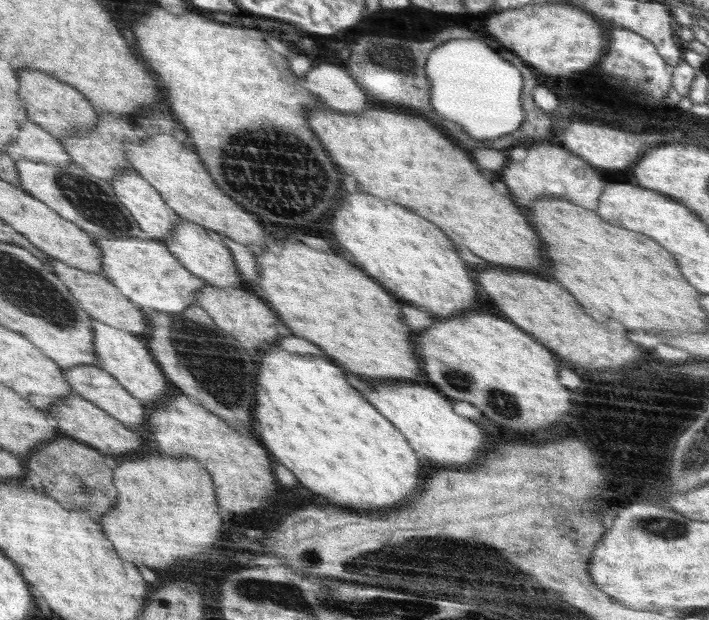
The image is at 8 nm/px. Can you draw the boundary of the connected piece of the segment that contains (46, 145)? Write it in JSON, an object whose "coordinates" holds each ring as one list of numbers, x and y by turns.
{"coordinates":[[30,119,22,124,20,131,19,138,10,142,6,148,8,156,15,162,34,160,34,162,46,162,56,166,73,163,60,140,45,132,41,126,34,124]]}

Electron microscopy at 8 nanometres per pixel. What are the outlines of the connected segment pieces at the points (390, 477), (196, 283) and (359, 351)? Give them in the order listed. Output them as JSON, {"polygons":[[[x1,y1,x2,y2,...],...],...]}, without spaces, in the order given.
{"polygons":[[[266,348,264,354,260,356,262,358,262,364,260,364,260,372,258,372,258,384,256,384,256,406,254,406,254,426,258,432,255,432,259,438,262,446,266,446,274,458,286,466,288,470,294,472,294,476,306,486,310,488,312,492,324,496,324,498,330,498,332,502,336,504,342,504,342,506,348,506,348,508,356,508,356,510,392,510,392,508,398,508,396,504,406,504,410,502,416,494,418,494,418,488,420,488,420,460,416,456,416,452,410,448,410,444,406,440,406,437,394,428,393,424,390,424,372,404,368,404,350,384,346,384,346,376,342,372,342,368,334,366,332,362,324,360,324,358,314,358,314,356,298,356,298,354,290,354,282,348]],[[100,238,94,239,94,242,102,249,102,275,144,310,184,312,190,304,194,304,196,292,208,285,204,279,184,268,184,265,168,251,166,245,154,239]],[[286,242,282,246,282,254,280,246,275,248,276,254,272,254,268,248,258,250,254,254,260,265,260,278,256,280,255,285,264,292,266,300,276,310,280,320,284,320,284,324,292,330,292,334,314,342,328,356,336,358,340,366,354,374,360,374,362,380,366,380,368,384,425,381,425,376,422,376,423,368,414,350,415,332,402,318,400,306,380,284,376,284,370,276,354,268,348,260,318,252,302,242]]]}

